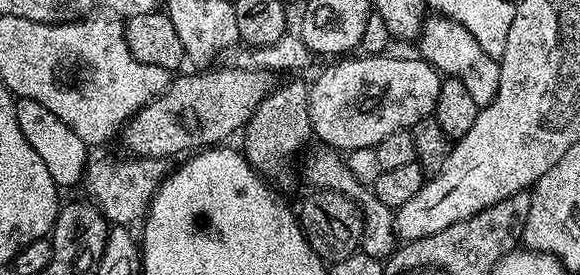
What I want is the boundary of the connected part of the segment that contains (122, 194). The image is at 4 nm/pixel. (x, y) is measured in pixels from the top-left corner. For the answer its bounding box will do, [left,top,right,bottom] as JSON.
[85,156,168,226]

